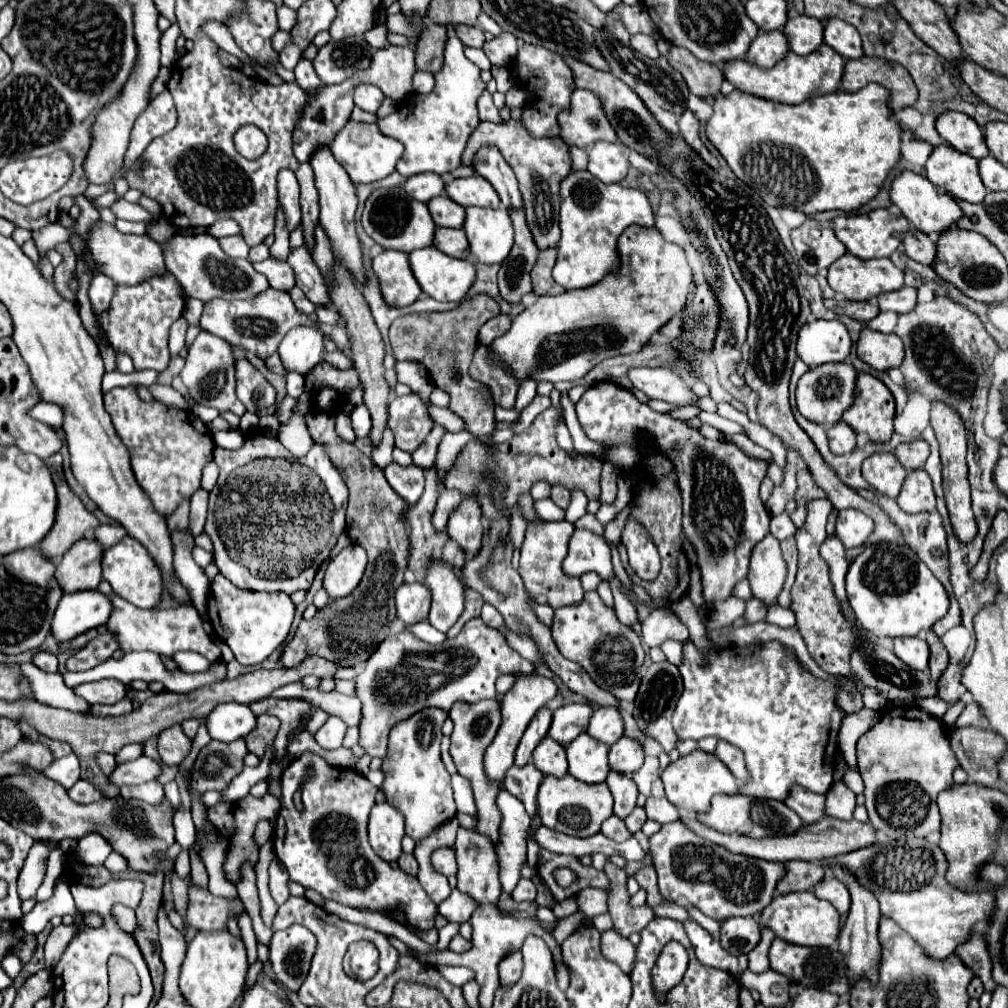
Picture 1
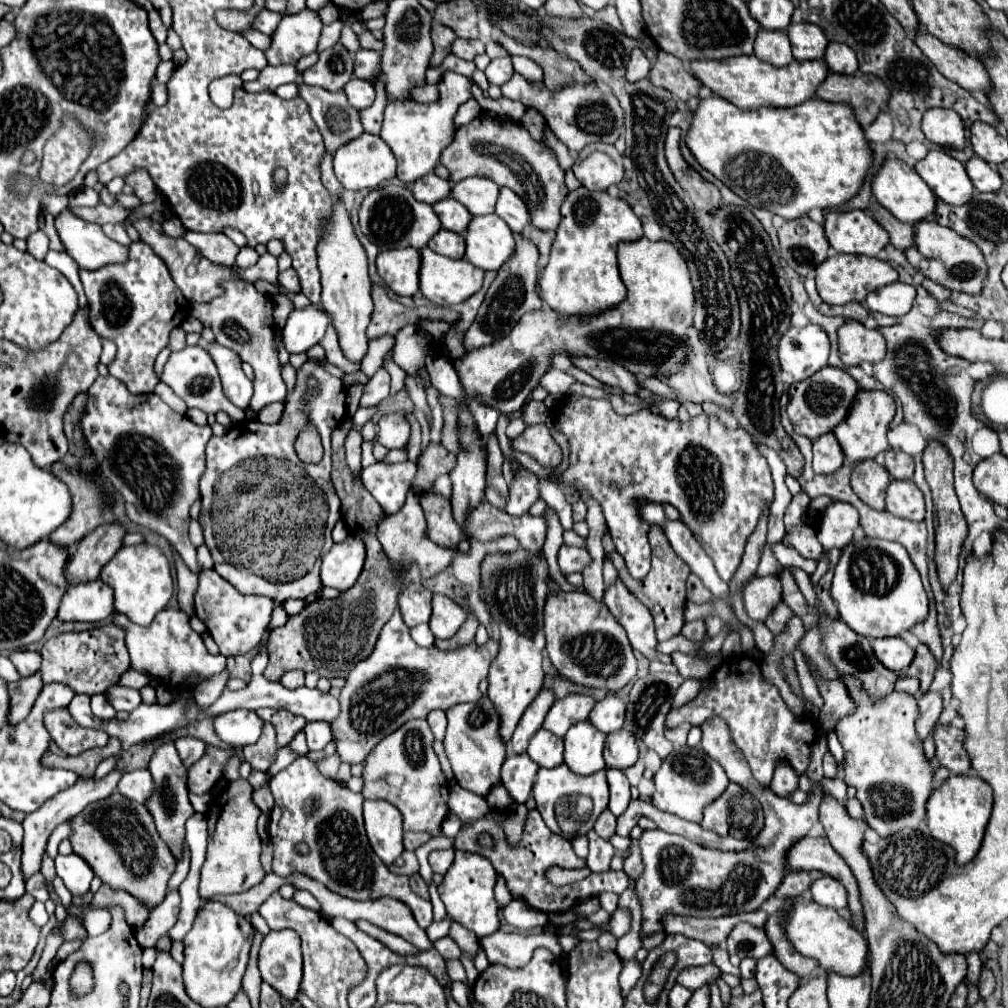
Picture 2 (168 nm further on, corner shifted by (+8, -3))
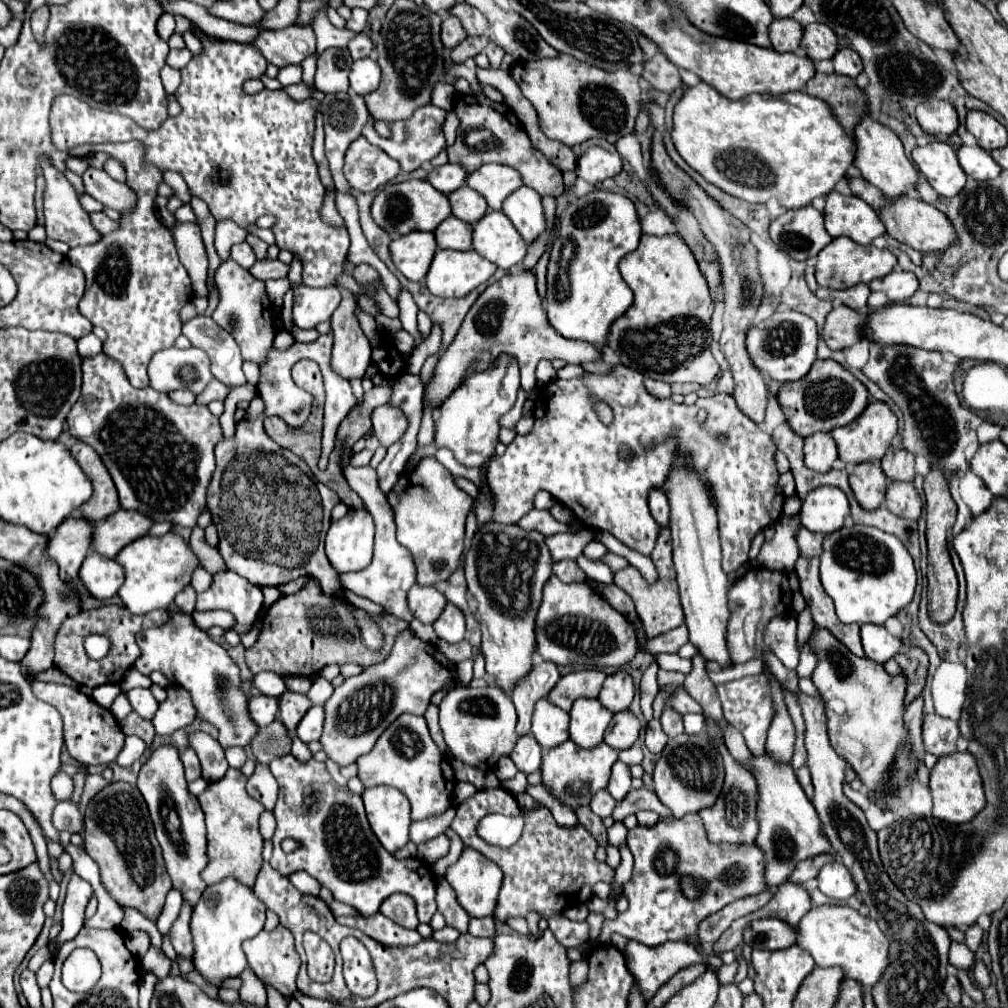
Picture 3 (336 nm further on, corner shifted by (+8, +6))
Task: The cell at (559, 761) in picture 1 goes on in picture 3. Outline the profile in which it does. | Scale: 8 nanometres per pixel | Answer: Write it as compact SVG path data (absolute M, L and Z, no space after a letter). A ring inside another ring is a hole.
M541 699L535 705L531 733L543 749L561 745L569 739L569 713L557 709L547 699Z

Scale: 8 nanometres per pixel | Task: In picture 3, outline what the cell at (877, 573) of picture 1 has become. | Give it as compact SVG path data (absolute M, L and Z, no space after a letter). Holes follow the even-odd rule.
M845 525L843 529L825 537L823 553L819 559L821 559L821 583L827 595L835 601L837 617L843 623L883 625L887 619L895 617L901 609L905 609L913 601L913 593L917 585L913 559L899 539L895 539L889 533L883 533L881 529L863 527L863 525Z

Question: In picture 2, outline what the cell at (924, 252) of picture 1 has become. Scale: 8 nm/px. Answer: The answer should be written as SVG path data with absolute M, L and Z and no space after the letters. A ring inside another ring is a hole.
M877 202L869 204L869 212L879 222L879 226L889 232L889 238L891 238L895 248L905 250L907 246L911 246L911 242L913 242L913 226L911 224L905 224L905 222L897 220L889 210L885 210Z

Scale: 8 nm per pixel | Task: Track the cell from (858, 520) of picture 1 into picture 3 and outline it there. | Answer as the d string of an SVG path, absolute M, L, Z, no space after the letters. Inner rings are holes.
M837 487L813 489L801 505L801 525L813 533L835 533L845 525L851 507L847 495Z

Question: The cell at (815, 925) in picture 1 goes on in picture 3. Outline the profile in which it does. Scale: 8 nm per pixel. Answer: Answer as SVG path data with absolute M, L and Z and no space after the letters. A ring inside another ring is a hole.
M819 905L811 907L811 911L799 921L799 937L797 945L807 949L819 967L841 967L845 977L857 979L865 989L875 985L881 973L887 967L887 949L889 941L879 925L859 915L851 907L843 905Z

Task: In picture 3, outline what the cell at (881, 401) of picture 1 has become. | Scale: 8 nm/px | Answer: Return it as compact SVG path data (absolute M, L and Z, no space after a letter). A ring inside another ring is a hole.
M871 399L867 403L867 409L863 409L863 413L855 421L851 421L845 427L833 429L831 435L839 447L839 459L843 459L845 463L857 465L861 461L879 461L889 449L891 439L897 435L897 417L887 403Z

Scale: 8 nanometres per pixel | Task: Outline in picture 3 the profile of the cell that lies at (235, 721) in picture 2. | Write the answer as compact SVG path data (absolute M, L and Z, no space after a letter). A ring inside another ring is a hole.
M267 695L249 699L249 713L251 713L251 719L255 721L255 725L265 727L277 717L277 699L267 697Z

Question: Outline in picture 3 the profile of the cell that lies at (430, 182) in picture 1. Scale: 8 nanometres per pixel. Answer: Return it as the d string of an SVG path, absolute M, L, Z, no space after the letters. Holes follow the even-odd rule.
M447 163L447 165L441 165L441 167L435 167L429 171L427 175L427 181L441 193L449 195L451 191L459 189L465 185L465 179L467 179L467 173L461 165L453 165L453 163Z

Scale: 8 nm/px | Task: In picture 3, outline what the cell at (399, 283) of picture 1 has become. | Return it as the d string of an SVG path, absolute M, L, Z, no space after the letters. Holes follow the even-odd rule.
M411 231L395 241L391 241L389 251L395 267L409 279L421 281L429 269L437 245L433 233Z

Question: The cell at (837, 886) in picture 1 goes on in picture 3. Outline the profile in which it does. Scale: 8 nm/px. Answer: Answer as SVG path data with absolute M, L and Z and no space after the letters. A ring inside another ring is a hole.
M835 861L835 863L829 863L825 865L819 875L817 875L817 881L819 881L819 889L831 897L831 899L849 899L855 895L855 883L849 875L849 871L845 869L843 863Z

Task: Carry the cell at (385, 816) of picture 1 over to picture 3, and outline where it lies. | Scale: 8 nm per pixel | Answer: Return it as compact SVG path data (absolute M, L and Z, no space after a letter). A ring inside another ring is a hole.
M371 787L363 791L367 819L379 843L389 851L399 851L409 841L409 801L395 787Z

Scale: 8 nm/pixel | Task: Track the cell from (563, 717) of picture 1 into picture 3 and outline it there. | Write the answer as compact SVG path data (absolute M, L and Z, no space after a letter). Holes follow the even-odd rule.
M595 669L573 671L557 681L555 689L551 689L551 693L547 695L547 701L551 701L563 711L571 711L571 705L579 697L597 697L605 677L607 677L605 673Z

